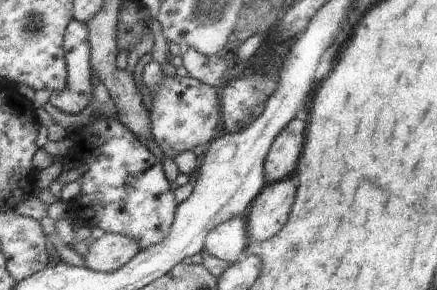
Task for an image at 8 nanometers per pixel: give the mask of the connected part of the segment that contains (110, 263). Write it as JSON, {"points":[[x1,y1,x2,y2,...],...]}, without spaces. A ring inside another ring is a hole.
{"points":[[105,233,86,246,83,256,87,268,96,272,113,273,131,263,141,251,139,241,126,235]]}

